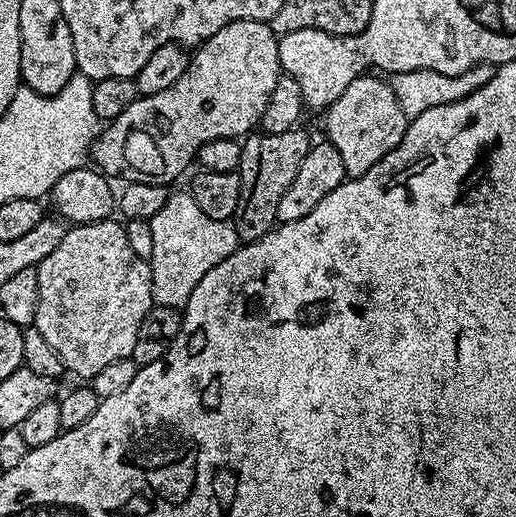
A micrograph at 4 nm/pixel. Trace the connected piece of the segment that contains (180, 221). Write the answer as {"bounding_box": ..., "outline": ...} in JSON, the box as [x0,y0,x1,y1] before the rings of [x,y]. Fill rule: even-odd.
{"bounding_box":[150,191,241,309],"outline":[[[187,191],[172,192],[165,207],[161,207],[161,211],[157,211],[157,215],[153,215],[150,222],[153,227],[153,255],[150,259],[153,279],[151,300],[154,304],[164,305],[170,309],[179,309],[186,305],[189,295],[193,295],[193,287],[197,287],[197,283],[201,283],[201,279],[205,279],[205,275],[209,275],[209,271],[213,271],[213,267],[221,263],[221,259],[229,259],[229,255],[233,255],[233,251],[241,244],[231,221],[209,219],[209,215],[205,215],[205,211],[197,207],[197,203]]]}

